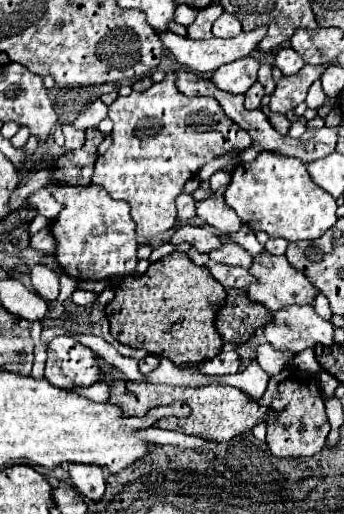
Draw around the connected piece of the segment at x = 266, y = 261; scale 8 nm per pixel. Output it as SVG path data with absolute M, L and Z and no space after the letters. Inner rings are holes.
M262 251L262 253L258 253L254 257L254 263L252 263L252 267L248 271L258 279L258 283L248 287L248 297L252 301L264 305L268 311L274 313L278 309L284 309L284 307L290 307L290 305L314 305L318 289L312 285L312 281L308 281L306 275L296 271L286 261L284 255L282 257L274 257L268 251Z

